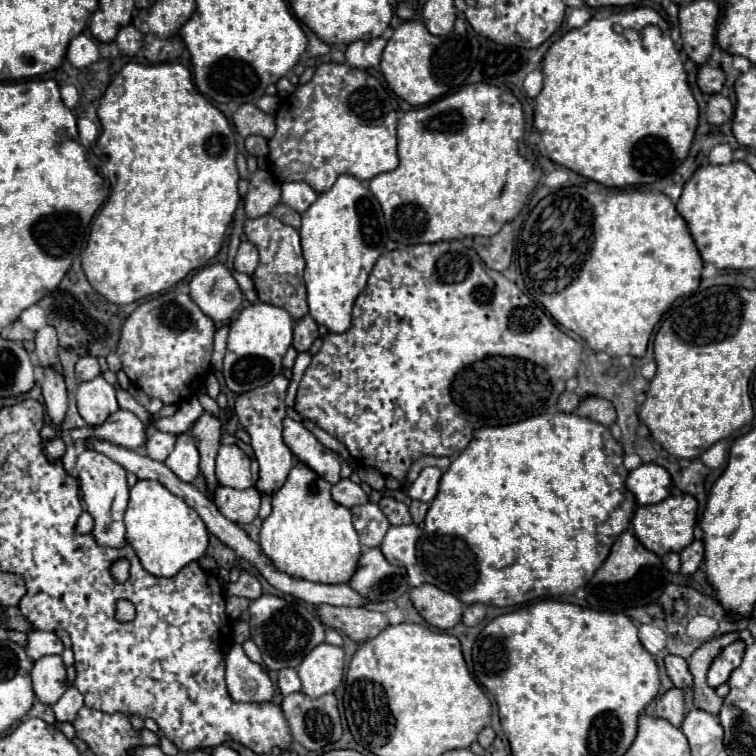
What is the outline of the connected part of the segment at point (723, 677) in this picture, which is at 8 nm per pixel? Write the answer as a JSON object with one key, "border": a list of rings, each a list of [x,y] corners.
{"border":[[[734,641],[732,645],[728,645],[712,663],[710,671],[708,671],[708,685],[710,687],[718,687],[722,683],[728,681],[730,673],[740,665],[742,661],[742,653],[744,653],[744,643],[742,641]]]}

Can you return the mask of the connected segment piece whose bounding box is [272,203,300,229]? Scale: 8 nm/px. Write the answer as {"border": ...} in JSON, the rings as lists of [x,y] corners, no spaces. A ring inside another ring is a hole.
{"border":[[[280,203],[278,207],[274,207],[274,209],[272,209],[272,215],[278,217],[284,225],[290,225],[290,227],[294,227],[294,229],[300,227],[300,215],[298,215],[294,209],[290,209],[288,205],[284,205],[284,203]]]}

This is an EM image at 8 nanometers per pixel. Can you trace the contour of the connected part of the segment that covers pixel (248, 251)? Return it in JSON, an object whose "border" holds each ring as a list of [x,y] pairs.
{"border":[[[250,241],[240,243],[238,253],[234,257],[234,271],[252,275],[256,267],[258,267],[258,249]]]}

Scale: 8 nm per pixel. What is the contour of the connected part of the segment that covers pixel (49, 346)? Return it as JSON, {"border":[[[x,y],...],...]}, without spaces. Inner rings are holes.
{"border":[[[52,325],[42,327],[40,331],[36,331],[36,353],[40,359],[40,365],[54,365],[60,371],[60,363],[56,357],[56,347],[58,347],[58,337],[56,337],[56,329]]]}

